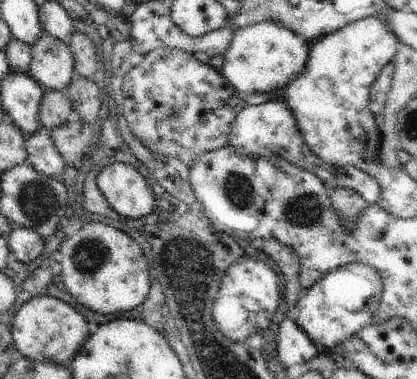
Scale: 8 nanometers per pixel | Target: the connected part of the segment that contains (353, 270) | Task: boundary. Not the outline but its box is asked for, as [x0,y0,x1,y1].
[294,262,383,350]

